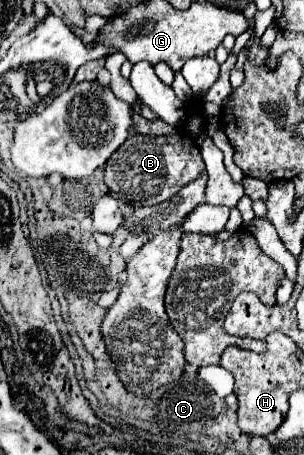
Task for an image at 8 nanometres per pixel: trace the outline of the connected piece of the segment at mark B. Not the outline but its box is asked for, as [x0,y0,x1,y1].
[105,134,205,206]

